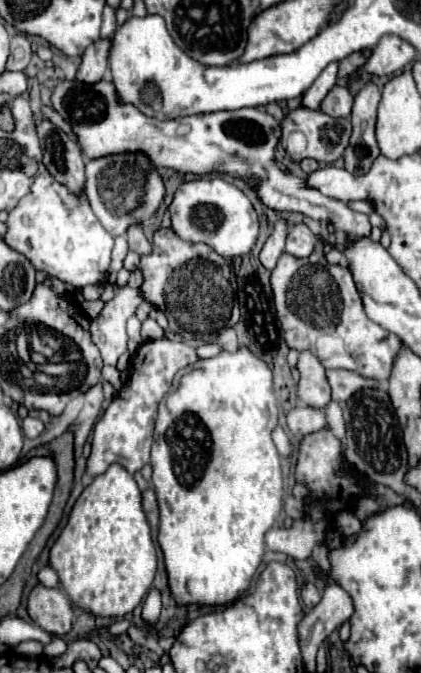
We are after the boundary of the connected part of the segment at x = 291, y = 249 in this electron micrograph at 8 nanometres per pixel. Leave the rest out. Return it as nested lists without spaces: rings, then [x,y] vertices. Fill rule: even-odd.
[[[293,225],[287,235],[287,253],[293,257],[309,257],[315,249],[315,235],[309,231],[307,225]]]

